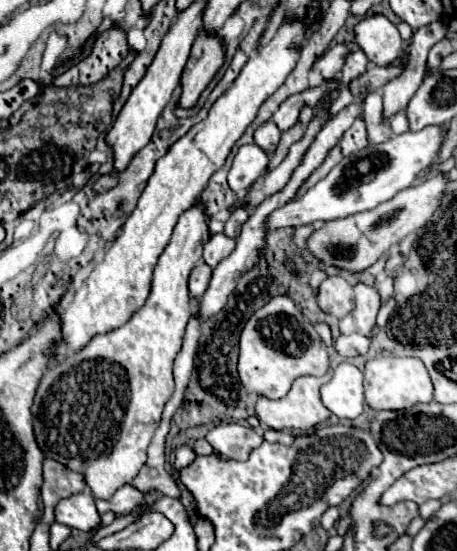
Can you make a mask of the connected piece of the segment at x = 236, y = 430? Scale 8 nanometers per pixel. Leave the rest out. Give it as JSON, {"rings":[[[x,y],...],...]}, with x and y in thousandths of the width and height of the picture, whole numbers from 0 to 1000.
{"rings":[[[499,768],[499,771],[477,771],[464,782],[455,782],[451,800],[473,819],[516,819],[516,833],[534,837],[543,822],[560,815],[578,797],[551,775]]]}

